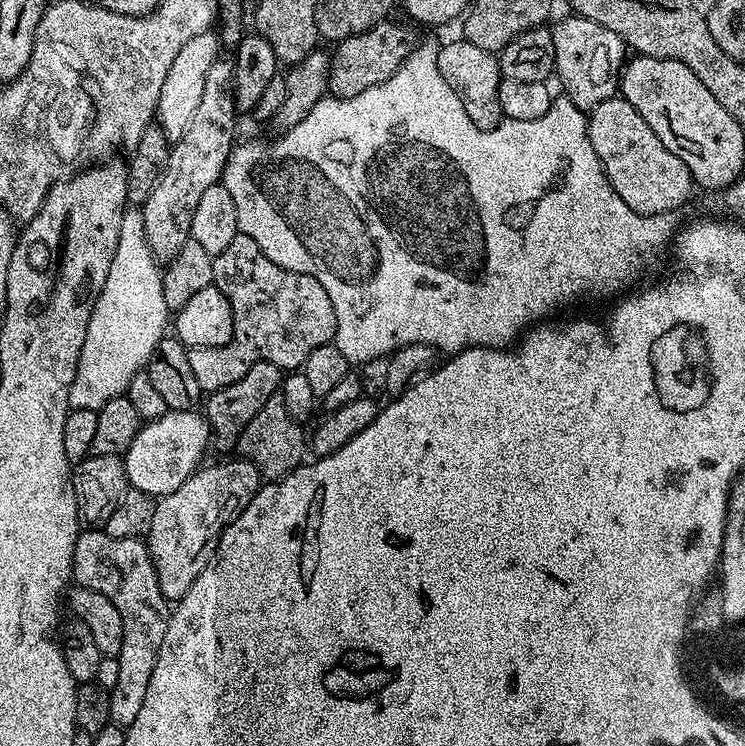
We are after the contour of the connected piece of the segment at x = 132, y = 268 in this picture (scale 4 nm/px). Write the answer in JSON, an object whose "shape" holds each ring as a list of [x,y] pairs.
{"shape":[[[130,206],[125,209],[123,214],[122,231],[118,233],[118,250],[114,250],[114,262],[110,262],[110,274],[106,274],[106,286],[102,286],[102,294],[98,294],[98,298],[94,302],[94,310],[90,314],[90,326],[86,326],[86,342],[82,342],[82,354],[78,358],[78,370],[74,374],[74,382],[70,386],[69,405],[72,408],[95,408],[98,410],[102,406],[106,406],[106,402],[125,395],[130,386],[130,378],[134,378],[134,374],[141,372],[147,365],[150,354],[154,354],[154,346],[158,346],[158,342],[165,336],[167,328],[164,327],[167,324],[169,327],[170,313],[166,306],[166,298],[162,298],[162,274],[158,262],[146,242],[144,211],[139,207]]]}

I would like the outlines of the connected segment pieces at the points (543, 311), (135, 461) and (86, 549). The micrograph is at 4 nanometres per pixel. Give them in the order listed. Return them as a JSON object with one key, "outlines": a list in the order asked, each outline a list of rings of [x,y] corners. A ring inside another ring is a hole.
{"outlines":[[[[424,42],[417,43],[416,48],[408,56],[407,62],[394,75],[386,78],[386,82],[382,82],[378,86],[370,86],[352,96],[329,95],[327,98],[318,101],[314,106],[314,110],[310,110],[310,114],[306,114],[306,118],[302,118],[302,122],[298,122],[293,128],[281,131],[279,133],[280,137],[265,152],[264,144],[260,140],[248,140],[245,144],[237,143],[233,147],[230,158],[224,167],[222,183],[226,190],[230,190],[230,198],[234,198],[234,206],[238,214],[236,226],[239,235],[254,238],[254,242],[258,242],[258,250],[262,250],[262,254],[266,254],[266,258],[270,258],[270,262],[274,262],[286,270],[310,274],[314,278],[318,278],[318,282],[322,282],[326,294],[330,294],[330,302],[334,306],[334,314],[336,315],[334,343],[338,346],[338,350],[342,350],[342,354],[346,354],[349,365],[352,366],[365,364],[374,358],[387,358],[402,346],[410,346],[411,344],[428,344],[440,354],[455,354],[467,348],[507,349],[513,342],[519,341],[525,330],[541,323],[545,318],[551,317],[548,315],[555,308],[562,307],[563,304],[572,304],[575,300],[582,299],[583,296],[613,295],[612,297],[615,297],[617,294],[631,289],[633,287],[631,284],[635,282],[636,275],[639,272],[646,271],[648,264],[655,262],[656,255],[663,250],[664,244],[671,245],[678,232],[678,223],[676,224],[678,216],[676,212],[663,212],[657,216],[643,216],[634,210],[630,210],[630,206],[626,206],[626,202],[622,202],[622,198],[618,198],[618,194],[612,189],[606,174],[602,170],[602,162],[598,158],[598,154],[594,154],[594,146],[590,146],[588,117],[581,108],[574,106],[574,102],[570,102],[567,98],[556,98],[553,99],[550,110],[546,110],[546,114],[542,118],[533,118],[530,122],[505,119],[496,128],[484,132],[478,126],[474,126],[474,122],[470,122],[470,114],[466,114],[466,106],[462,106],[462,102],[458,98],[456,91],[450,86],[450,82],[446,82],[446,78],[442,78],[442,74],[436,65],[437,51],[438,48],[435,43],[433,45],[424,44]]],[[[170,410],[162,418],[141,423],[138,434],[134,434],[134,442],[130,442],[122,457],[129,485],[153,498],[174,494],[174,490],[178,490],[178,486],[182,486],[182,482],[205,463],[208,440],[210,444],[207,419],[196,410]]],[[[84,530],[76,539],[72,580],[79,587],[98,590],[102,598],[110,598],[122,614],[122,650],[118,658],[118,682],[109,691],[112,723],[127,729],[138,718],[146,690],[150,687],[150,674],[158,662],[162,638],[166,638],[170,601],[158,586],[158,574],[143,539],[114,538],[102,530]]]]}

